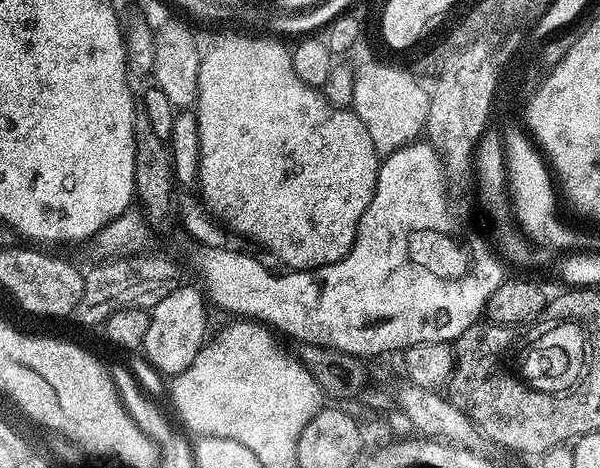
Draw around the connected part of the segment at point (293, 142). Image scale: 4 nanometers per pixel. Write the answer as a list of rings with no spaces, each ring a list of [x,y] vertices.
[[[226,35],[218,39],[210,48],[205,48],[201,56],[200,85],[196,114],[200,125],[200,173],[196,184],[200,199],[206,210],[215,220],[227,223],[234,231],[255,239],[262,247],[267,247],[280,262],[283,268],[292,271],[311,271],[324,265],[332,265],[340,261],[352,249],[354,238],[358,235],[358,226],[374,196],[378,180],[380,156],[376,145],[372,145],[372,136],[364,129],[364,121],[360,121],[353,109],[336,108],[330,104],[319,88],[304,85],[296,69],[292,69],[291,48],[282,44],[278,37],[261,39],[258,35]]]

